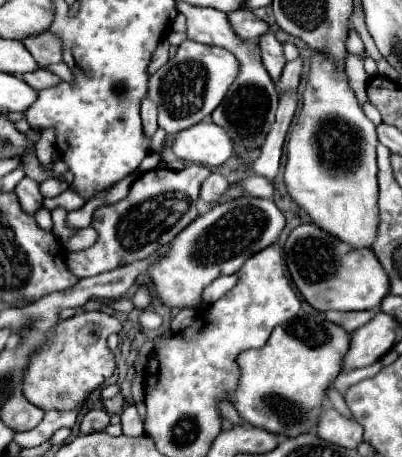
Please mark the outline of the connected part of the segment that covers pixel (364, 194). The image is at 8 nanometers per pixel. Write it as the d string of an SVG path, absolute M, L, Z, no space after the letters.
M315 52L309 64L309 80L303 90L301 114L289 134L287 142L287 166L285 184L291 198L311 216L311 220L331 232L333 236L345 240L353 248L371 248L375 240L375 228L379 222L377 210L377 160L375 160L377 134L375 124L363 114L355 92L347 82L343 66L337 66L325 52Z

